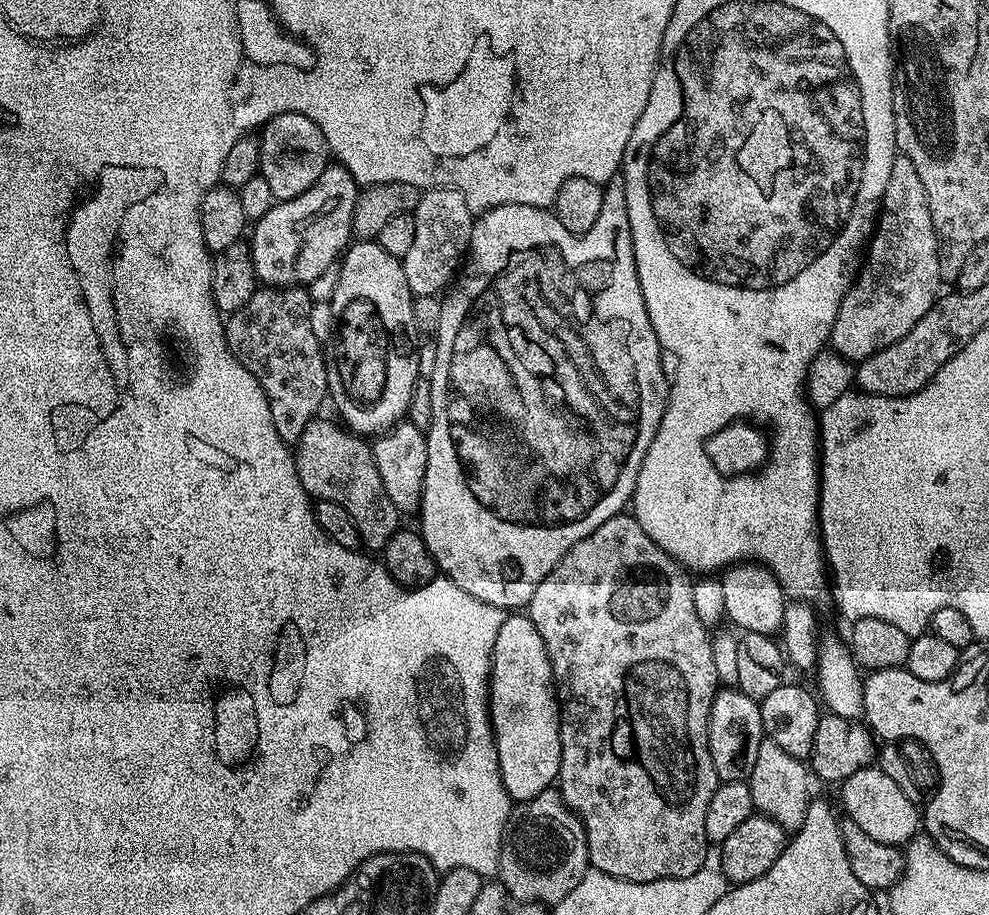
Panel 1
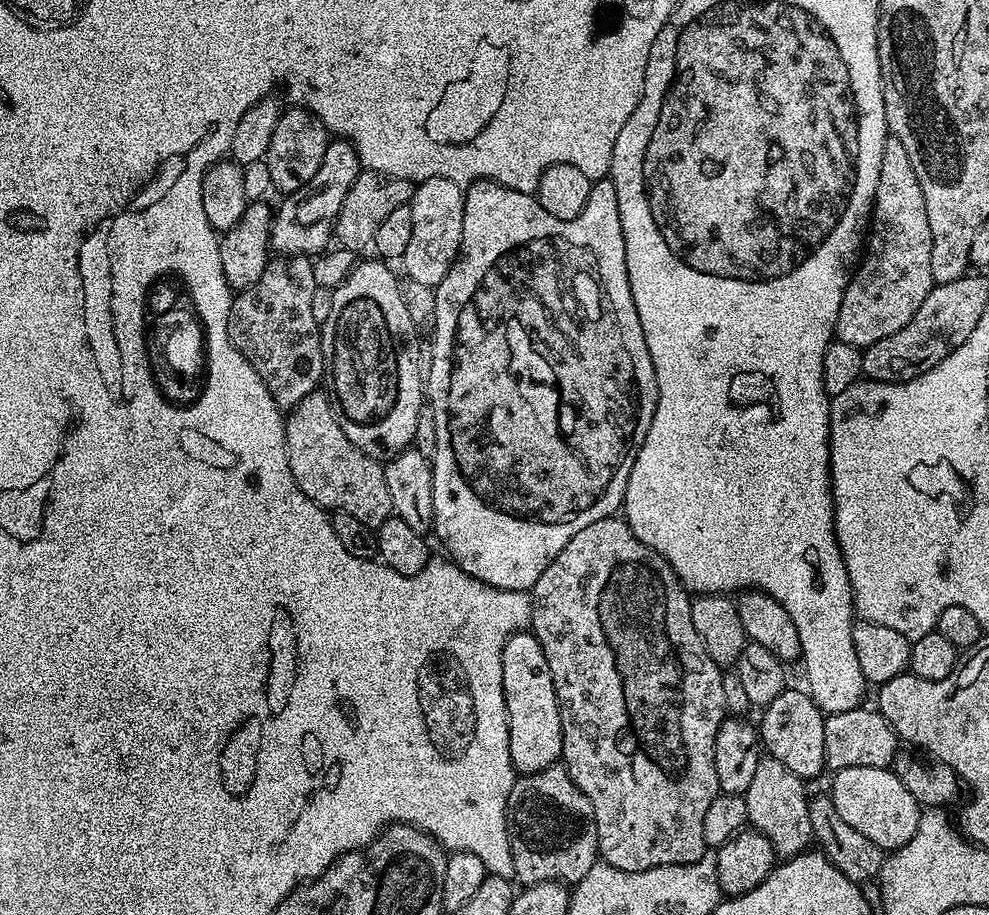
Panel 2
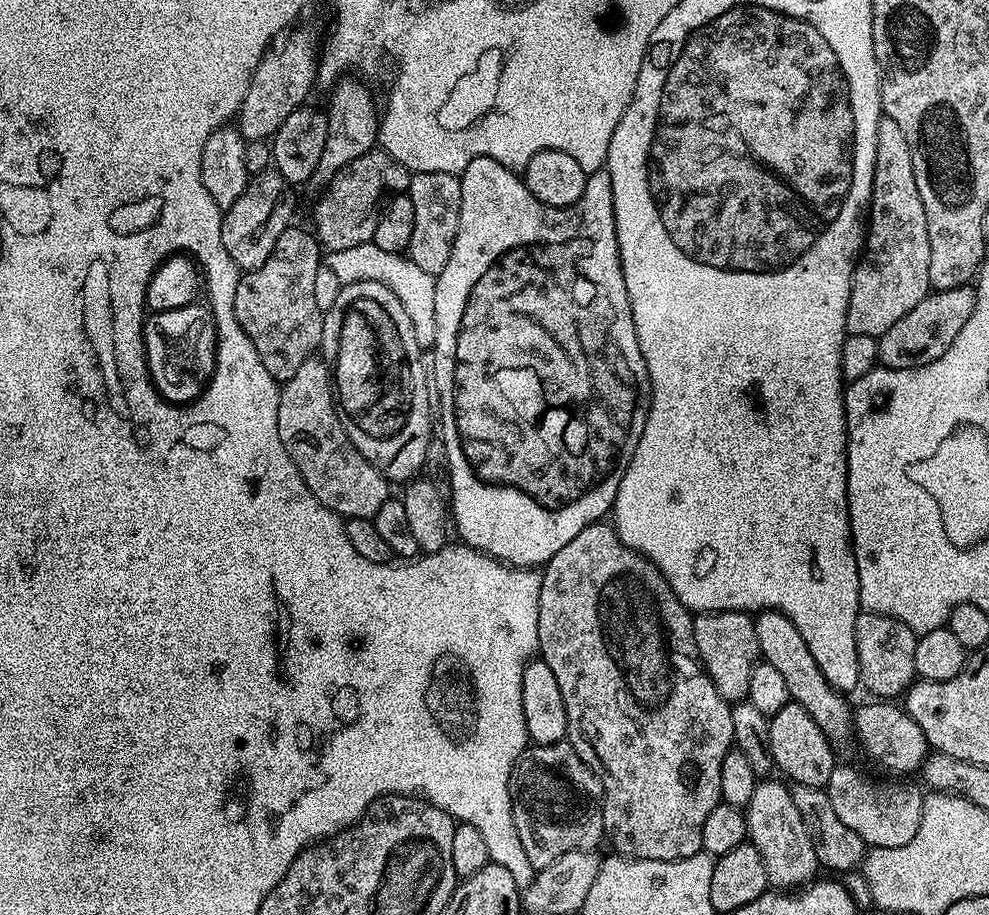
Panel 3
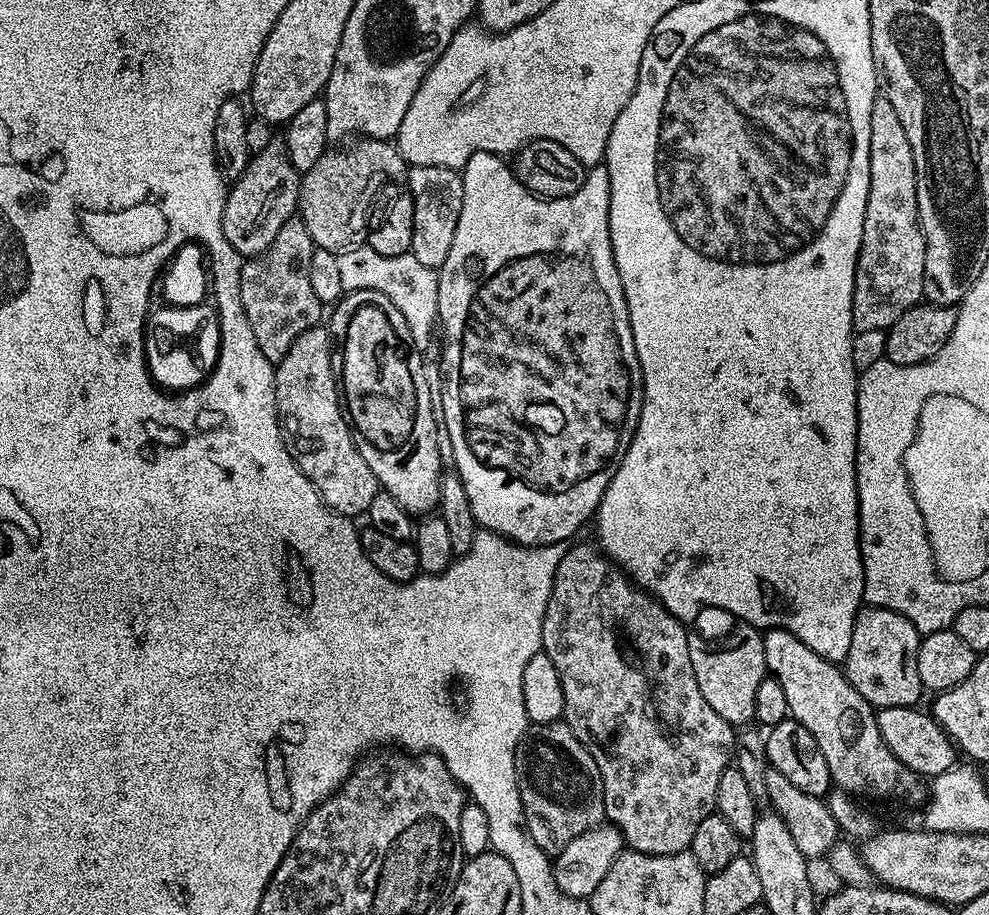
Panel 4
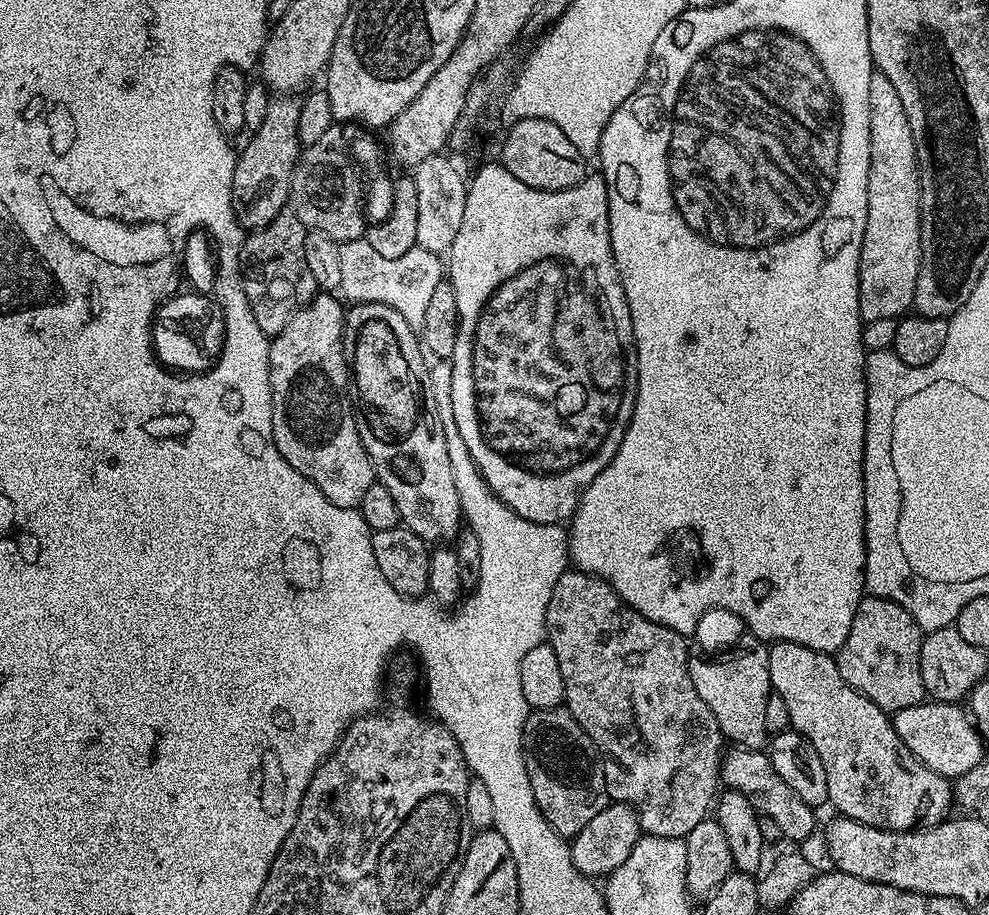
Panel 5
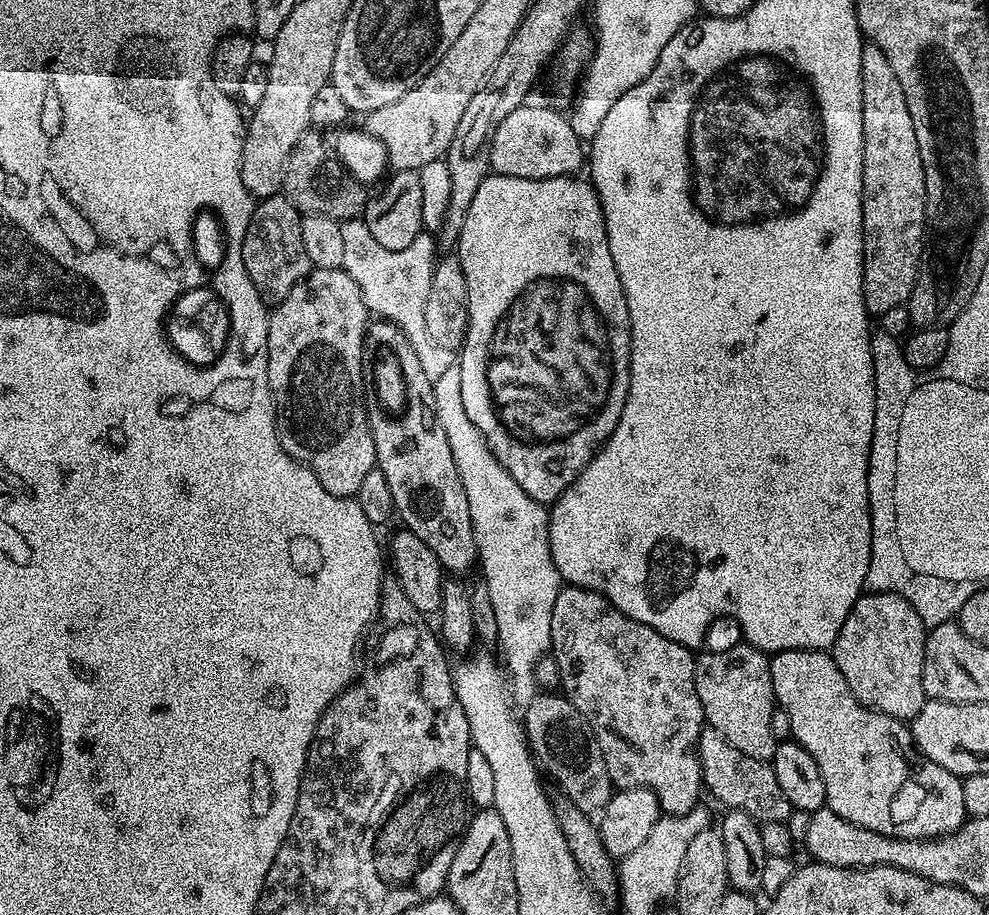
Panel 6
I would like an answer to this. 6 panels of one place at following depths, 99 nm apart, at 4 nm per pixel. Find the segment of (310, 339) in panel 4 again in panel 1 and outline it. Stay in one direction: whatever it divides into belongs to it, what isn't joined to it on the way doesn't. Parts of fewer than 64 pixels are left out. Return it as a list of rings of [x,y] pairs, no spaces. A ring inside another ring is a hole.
[[[323,418],[308,424],[306,430],[302,430],[302,438],[294,446],[296,473],[309,497],[338,502],[338,506],[342,506],[342,510],[350,514],[360,535],[361,545],[369,553],[380,554],[383,553],[386,542],[390,542],[390,538],[401,527],[402,513],[396,509],[394,502],[390,502],[390,494],[386,494],[386,486],[382,486],[382,474],[378,474],[378,466],[372,457],[372,444],[359,435],[343,431]]]

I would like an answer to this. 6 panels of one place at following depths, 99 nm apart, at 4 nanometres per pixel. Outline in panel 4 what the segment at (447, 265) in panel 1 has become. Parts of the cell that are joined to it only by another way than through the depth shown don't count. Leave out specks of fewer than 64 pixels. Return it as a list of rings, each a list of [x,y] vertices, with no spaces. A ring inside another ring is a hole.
[[[411,165],[406,177],[406,191],[414,198],[414,238],[411,254],[423,266],[439,268],[450,254],[454,230],[458,230],[458,214],[462,214],[462,175],[446,166]]]

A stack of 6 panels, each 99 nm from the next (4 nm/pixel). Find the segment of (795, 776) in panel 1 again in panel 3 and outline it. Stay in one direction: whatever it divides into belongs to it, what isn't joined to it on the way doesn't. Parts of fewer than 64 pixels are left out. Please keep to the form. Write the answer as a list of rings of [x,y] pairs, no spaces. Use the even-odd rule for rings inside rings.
[[[764,778],[757,783],[746,806],[748,840],[758,850],[758,854],[762,854],[762,866],[766,866],[769,885],[776,890],[796,890],[807,885],[817,875],[820,863],[814,854],[814,844],[810,842],[810,834],[806,830],[802,814],[798,814],[798,806],[794,806],[791,787],[787,783],[779,784],[772,779]]]

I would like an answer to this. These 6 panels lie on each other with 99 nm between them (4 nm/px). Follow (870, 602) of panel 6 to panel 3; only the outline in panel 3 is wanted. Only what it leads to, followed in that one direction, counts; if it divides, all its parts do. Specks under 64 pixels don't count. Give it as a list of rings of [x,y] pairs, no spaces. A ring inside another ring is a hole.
[[[861,611],[856,617],[856,645],[860,684],[868,687],[876,698],[900,698],[917,679],[914,650],[917,635],[902,622],[877,612]]]

